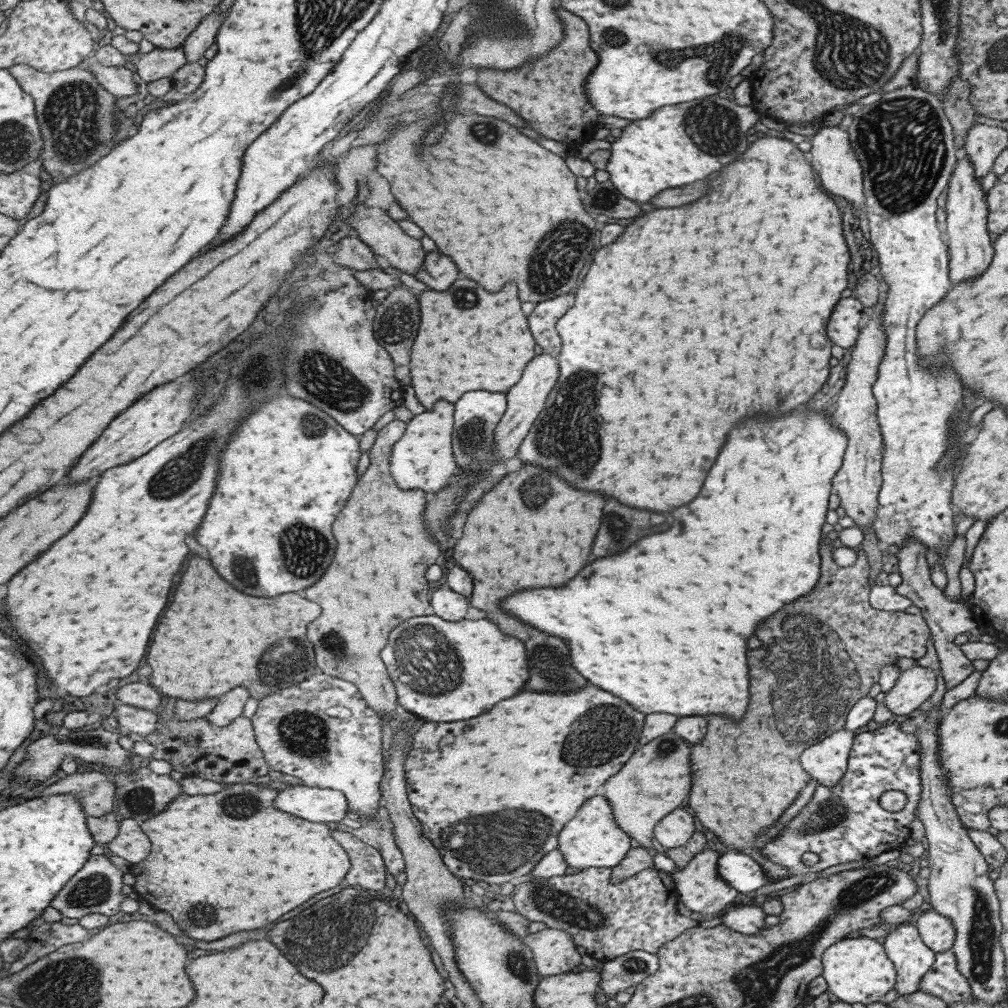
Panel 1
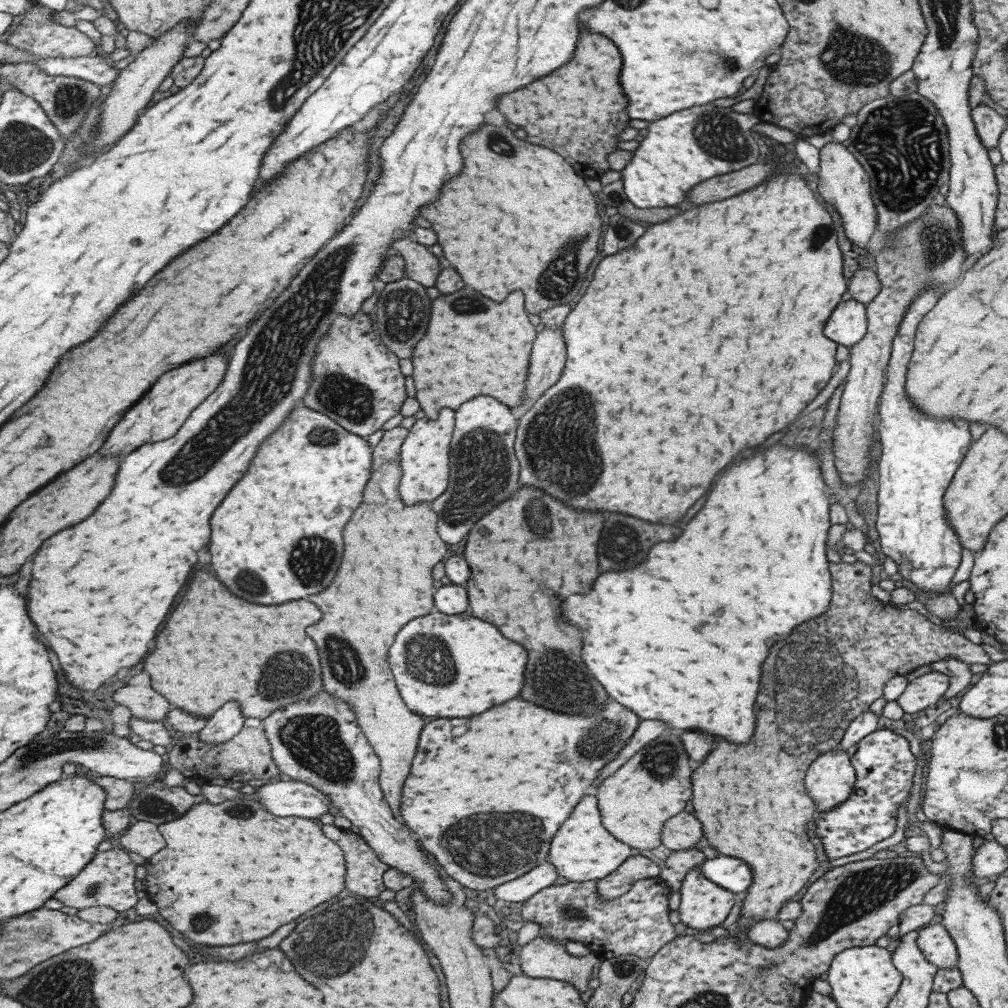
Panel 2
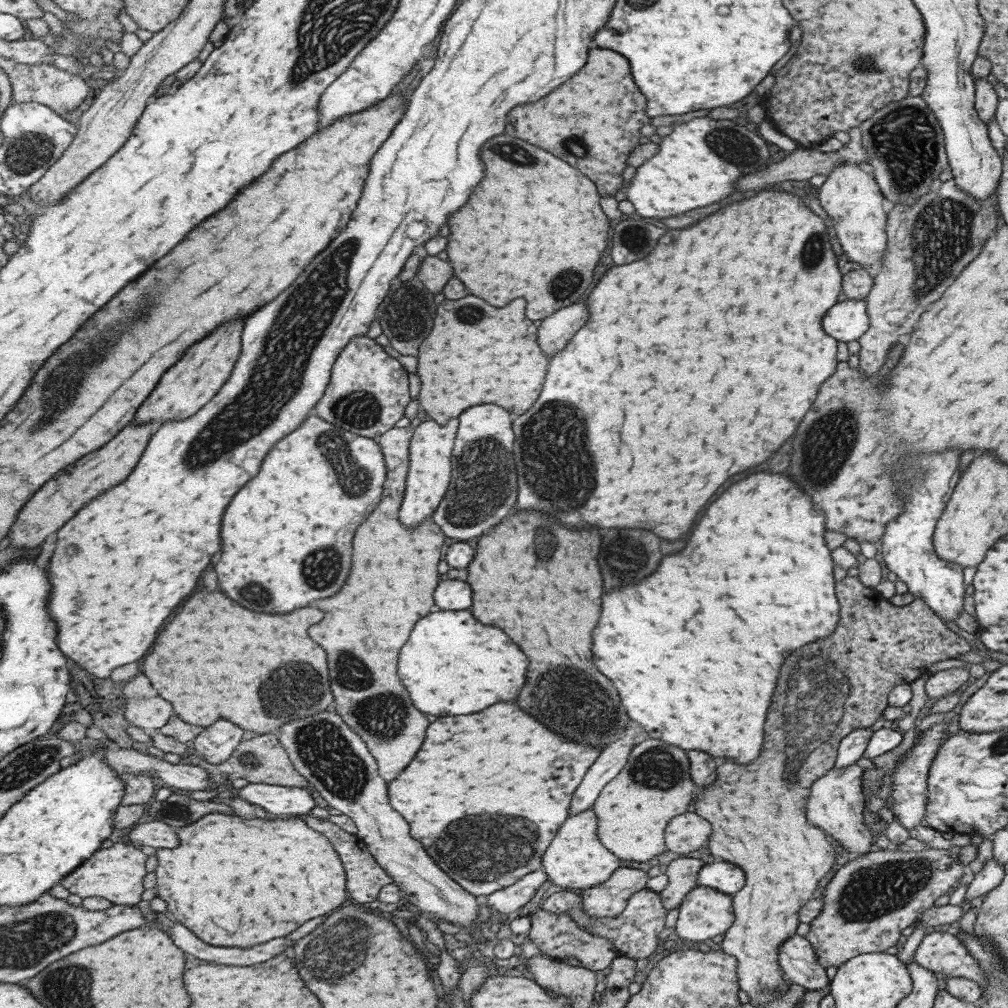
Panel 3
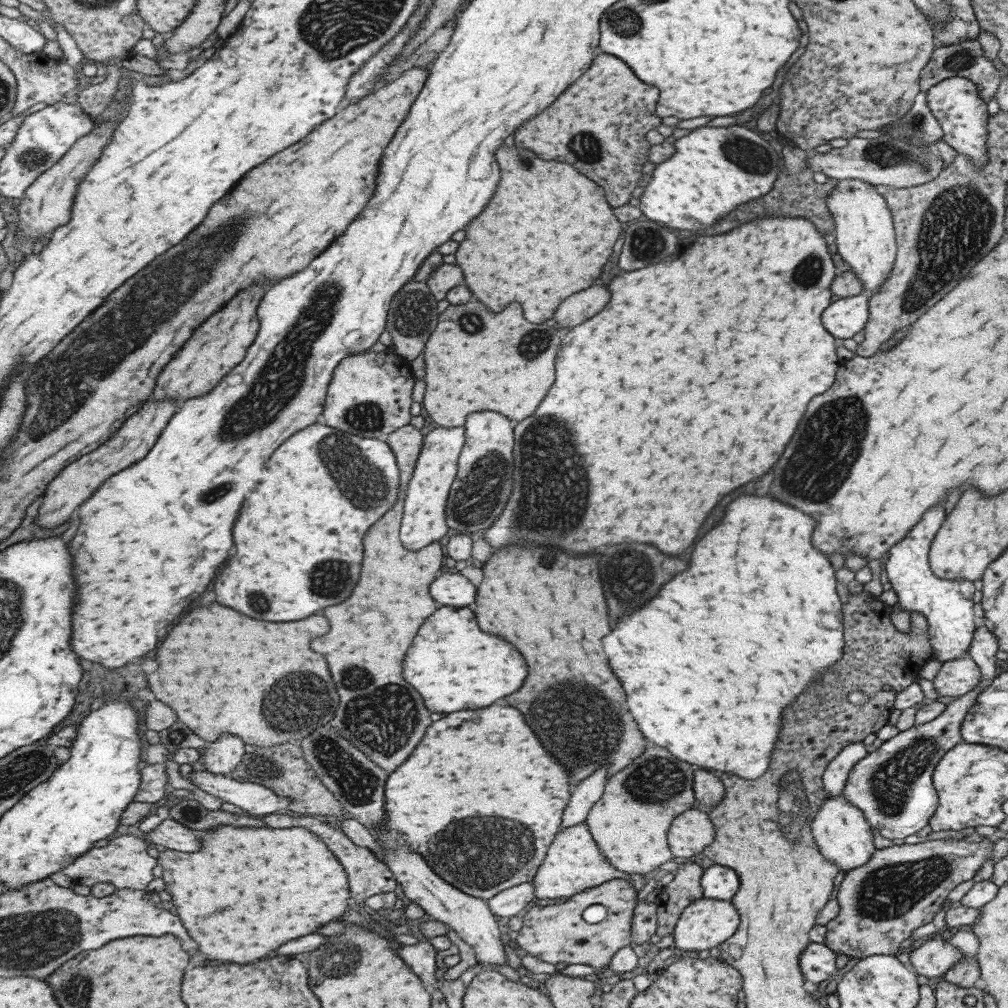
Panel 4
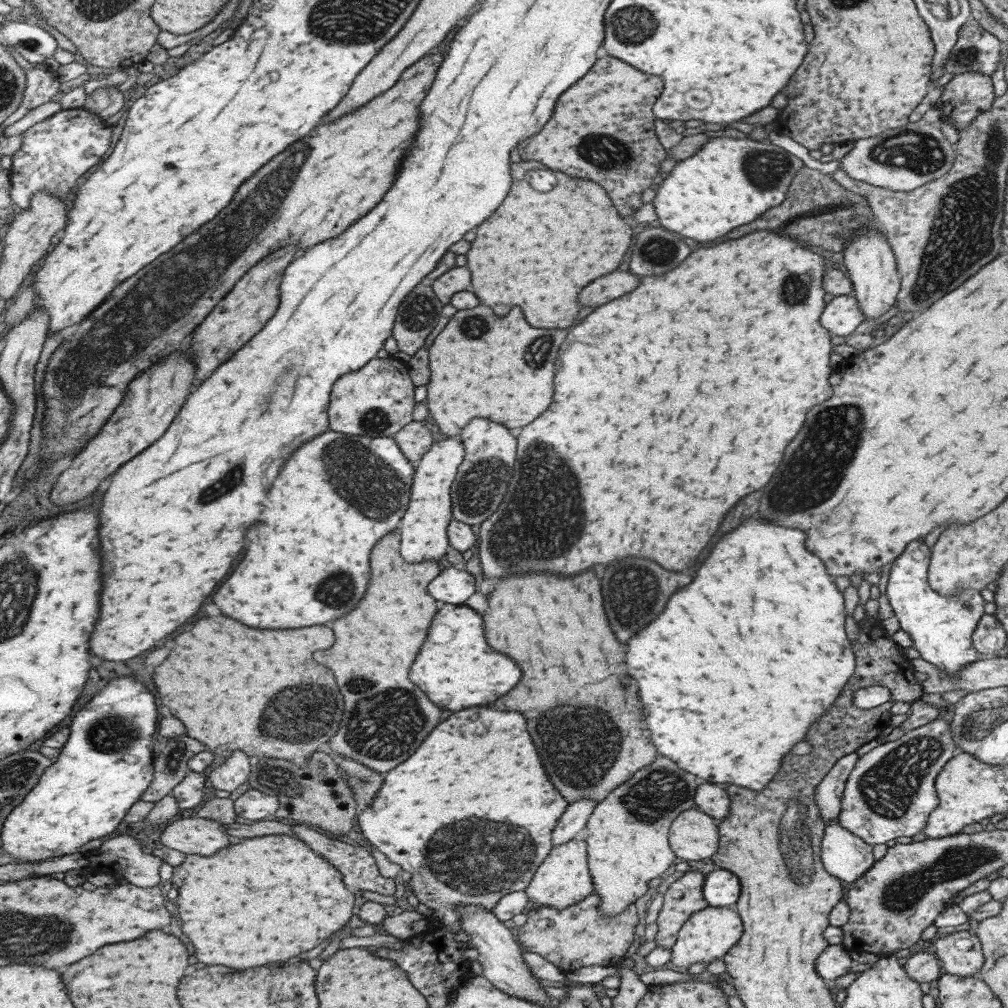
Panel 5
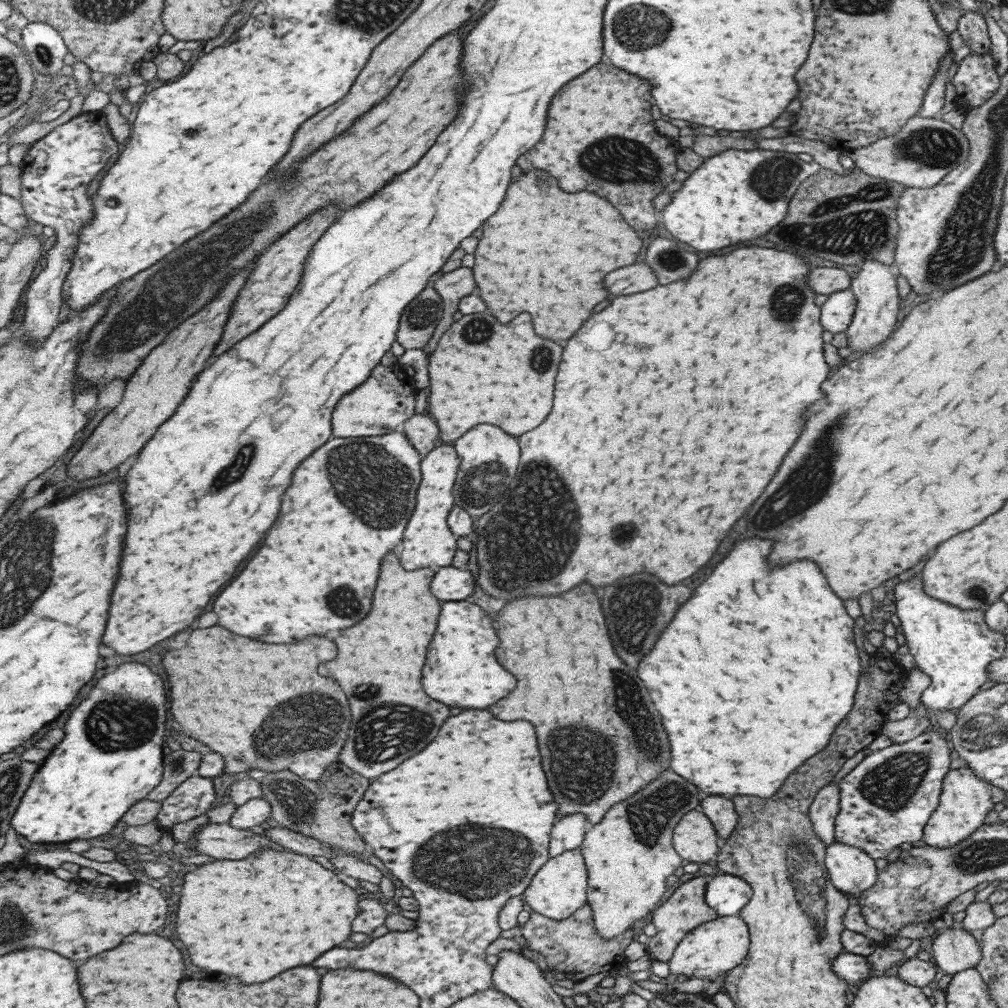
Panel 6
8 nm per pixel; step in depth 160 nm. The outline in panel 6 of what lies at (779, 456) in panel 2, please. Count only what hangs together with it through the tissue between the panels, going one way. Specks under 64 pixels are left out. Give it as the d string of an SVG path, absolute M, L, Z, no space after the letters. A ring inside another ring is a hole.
M749 538L735 542L735 546L725 554L727 558L719 560L719 564L711 570L711 574L695 588L689 600L677 610L675 618L669 626L659 634L657 642L637 664L637 676L645 682L645 688L651 696L651 702L661 716L663 728L667 732L669 748L671 748L671 770L681 778L689 780L705 794L747 794L769 798L782 785L785 776L804 763L809 757L816 755L829 742L830 734L837 723L851 710L853 695L861 676L857 648L853 645L853 622L845 614L841 600L831 592L823 574L809 560L789 562L785 566L769 568L765 556L769 554L773 542Z

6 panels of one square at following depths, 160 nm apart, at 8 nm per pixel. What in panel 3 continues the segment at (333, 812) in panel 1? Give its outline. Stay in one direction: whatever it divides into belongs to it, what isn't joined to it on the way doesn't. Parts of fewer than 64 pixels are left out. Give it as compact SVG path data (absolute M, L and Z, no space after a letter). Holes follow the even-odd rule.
M248 783L237 790L233 797L243 797L279 818L309 815L317 806L313 794L306 788Z

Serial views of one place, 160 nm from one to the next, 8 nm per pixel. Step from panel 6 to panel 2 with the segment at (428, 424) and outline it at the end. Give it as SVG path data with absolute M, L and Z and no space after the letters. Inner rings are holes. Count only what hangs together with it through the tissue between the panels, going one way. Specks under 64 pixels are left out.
M401 426L392 428L384 433L374 448L372 480L365 489L365 506L353 514L353 522L345 528L345 562L341 564L341 572L337 574L337 582L325 590L325 594L315 594L309 598L317 602L321 610L325 610L325 618L309 628L317 646L321 646L321 664L325 666L325 682L323 688L327 692L349 702L357 713L358 721L364 730L369 742L372 743L376 753L380 755L382 771L380 783L389 801L389 806L395 810L397 820L401 821L401 798L403 798L403 784L405 778L411 774L411 764L419 736L425 728L425 720L419 714L413 714L407 703L403 702L400 688L397 688L395 676L389 666L389 648L395 642L399 630L419 616L427 616L431 612L438 612L436 599L433 598L438 591L433 580L433 568L445 558L447 543L441 538L437 511L430 501L421 501L409 506L400 491L403 478L401 464L402 446L404 445L410 429Z

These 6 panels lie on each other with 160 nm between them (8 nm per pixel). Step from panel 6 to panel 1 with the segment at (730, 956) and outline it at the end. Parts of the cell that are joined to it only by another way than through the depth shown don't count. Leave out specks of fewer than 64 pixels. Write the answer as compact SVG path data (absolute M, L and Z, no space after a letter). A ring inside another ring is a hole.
M705 846L687 862L687 864L671 874L678 899L691 911L705 916L719 915L727 906L731 906L737 891L717 874L717 859L721 854Z

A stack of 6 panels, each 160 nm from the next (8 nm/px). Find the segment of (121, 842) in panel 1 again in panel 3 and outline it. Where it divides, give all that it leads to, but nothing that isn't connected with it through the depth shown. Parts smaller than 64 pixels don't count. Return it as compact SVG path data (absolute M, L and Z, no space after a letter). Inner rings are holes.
M148 821L137 825L128 834L135 846L151 846L155 849L177 848L177 827L161 821Z

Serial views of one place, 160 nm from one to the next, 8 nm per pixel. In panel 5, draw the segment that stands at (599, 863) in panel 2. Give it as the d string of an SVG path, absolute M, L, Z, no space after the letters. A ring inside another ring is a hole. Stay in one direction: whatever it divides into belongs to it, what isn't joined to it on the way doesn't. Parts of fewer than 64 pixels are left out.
M577 836L559 846L554 846L535 870L532 880L523 892L535 906L566 909L568 906L582 901L593 892L594 886L588 871L586 844L582 836Z

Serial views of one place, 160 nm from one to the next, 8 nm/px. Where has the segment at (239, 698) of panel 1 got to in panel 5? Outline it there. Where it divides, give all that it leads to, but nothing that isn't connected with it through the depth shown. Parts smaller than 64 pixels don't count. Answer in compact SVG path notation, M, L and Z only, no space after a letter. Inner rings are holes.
M235 750L230 757L224 758L222 765L215 767L209 774L212 786L221 791L233 792L241 784L248 782L252 774L251 760L243 750Z

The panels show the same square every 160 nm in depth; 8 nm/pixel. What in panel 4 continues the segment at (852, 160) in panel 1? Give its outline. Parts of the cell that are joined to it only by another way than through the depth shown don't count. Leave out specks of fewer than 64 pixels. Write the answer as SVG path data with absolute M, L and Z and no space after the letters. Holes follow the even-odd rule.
M845 179L836 181L835 186L829 192L829 196L824 200L826 207L834 222L836 251L841 258L849 264L862 282L862 288L869 291L869 294L876 293L883 281L886 281L889 271L896 255L896 242L894 228L892 227L892 216L887 208L886 202L881 194L877 194L873 185L867 184L857 179Z

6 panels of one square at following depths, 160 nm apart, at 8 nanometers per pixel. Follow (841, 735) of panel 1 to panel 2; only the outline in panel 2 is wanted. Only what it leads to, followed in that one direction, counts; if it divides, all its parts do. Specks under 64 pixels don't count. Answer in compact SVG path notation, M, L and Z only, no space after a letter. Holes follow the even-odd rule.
M841 746L829 749L817 756L814 761L810 762L804 774L805 792L810 796L810 800L817 805L819 812L833 810L835 805L843 802L852 792L854 782L854 768L851 766L850 757L841 749Z

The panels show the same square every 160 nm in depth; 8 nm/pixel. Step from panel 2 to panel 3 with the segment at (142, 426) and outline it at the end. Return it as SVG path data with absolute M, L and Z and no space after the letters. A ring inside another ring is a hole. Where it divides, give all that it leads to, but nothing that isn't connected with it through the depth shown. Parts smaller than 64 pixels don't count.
M245 320L227 322L225 326L221 326L221 330L215 330L209 338L197 342L197 346L193 346L189 354L181 362L177 362L177 366L173 366L169 374L165 374L161 386L153 390L153 398L149 398L145 406L141 406L133 422L135 424L155 422L157 425L163 425L173 420L189 418L203 409L224 388L241 356L243 328Z

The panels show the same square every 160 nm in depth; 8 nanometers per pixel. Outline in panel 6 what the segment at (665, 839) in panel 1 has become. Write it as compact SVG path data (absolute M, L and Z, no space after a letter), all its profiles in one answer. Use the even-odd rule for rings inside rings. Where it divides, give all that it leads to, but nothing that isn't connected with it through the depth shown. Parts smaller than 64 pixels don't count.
M687 812L673 827L673 850L687 866L715 857L720 841L713 825L699 812Z

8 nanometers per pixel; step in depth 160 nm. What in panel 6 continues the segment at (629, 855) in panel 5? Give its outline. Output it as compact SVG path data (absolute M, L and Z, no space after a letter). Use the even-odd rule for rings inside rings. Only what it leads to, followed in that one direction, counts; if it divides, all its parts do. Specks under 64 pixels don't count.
M665 769L656 779L649 781L647 786L643 786L643 790L637 790L631 794L631 798L614 804L599 822L592 824L585 832L578 849L586 868L586 903L592 912L594 929L601 939L617 937L629 927L635 926L637 921L647 920L649 911L659 904L659 898L665 892L665 878L675 868L685 864L673 850L672 830L683 815L693 810L701 798L705 798L705 794L699 794L691 782L685 782L685 786L683 782L685 780L681 776Z

